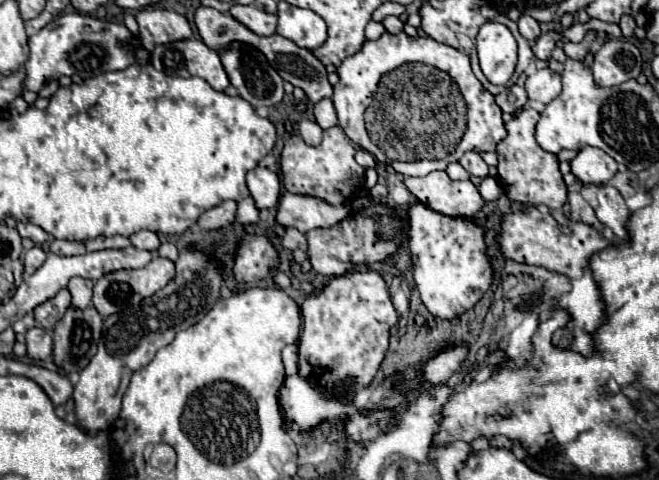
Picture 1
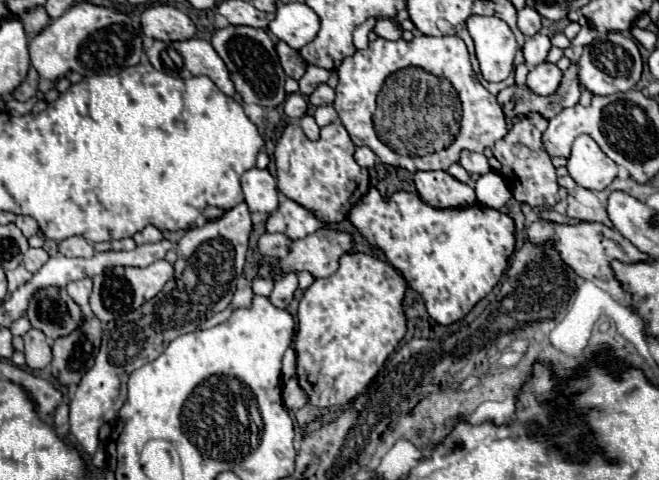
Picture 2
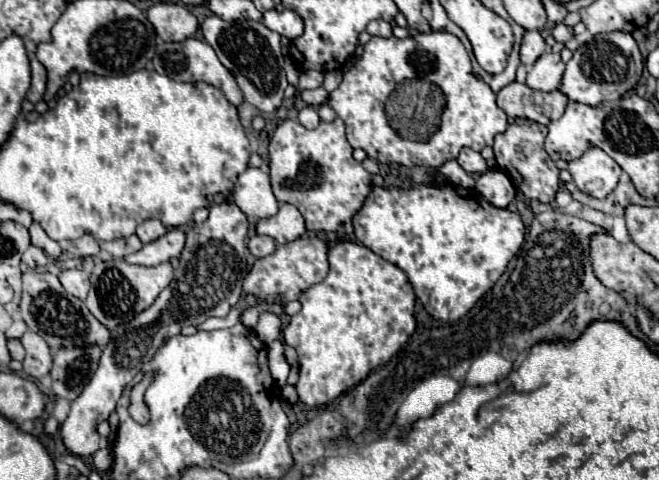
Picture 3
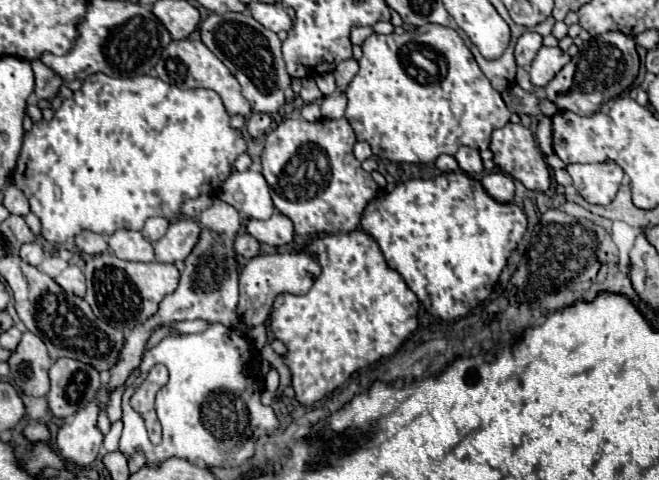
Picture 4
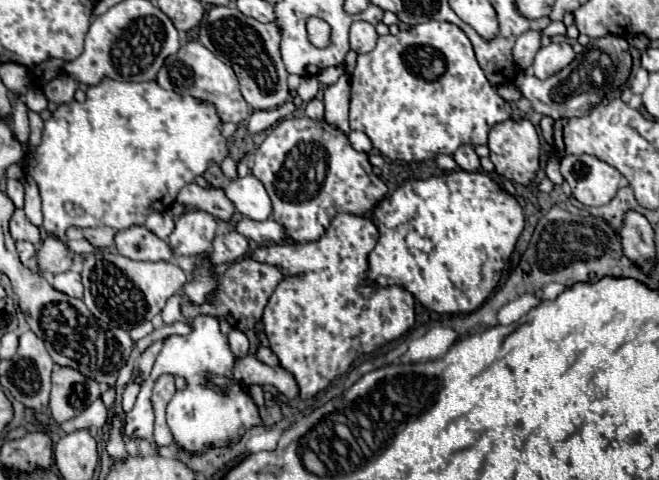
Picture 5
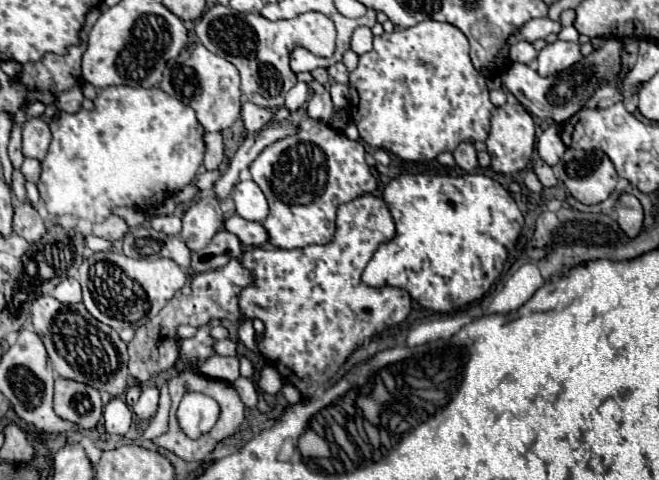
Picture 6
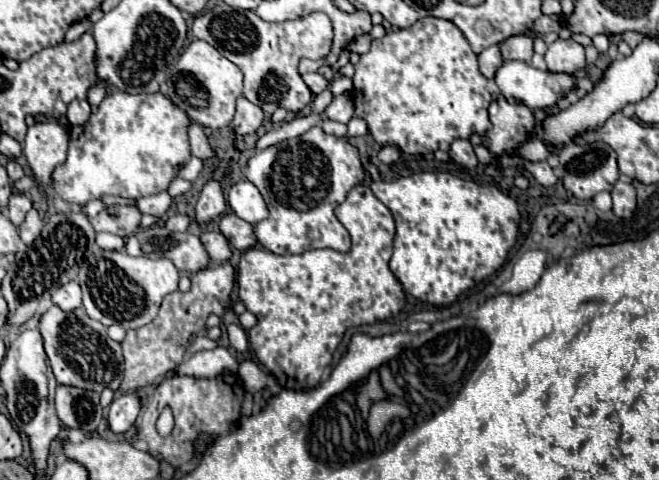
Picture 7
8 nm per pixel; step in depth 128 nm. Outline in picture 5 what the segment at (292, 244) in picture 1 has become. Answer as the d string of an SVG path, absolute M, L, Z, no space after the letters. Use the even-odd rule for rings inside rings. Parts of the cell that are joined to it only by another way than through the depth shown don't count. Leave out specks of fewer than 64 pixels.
M226 230L214 238L214 246L212 246L212 252L208 254L208 258L214 266L220 266L226 262L242 260L248 254L250 254L248 240L242 234L238 234L236 230Z

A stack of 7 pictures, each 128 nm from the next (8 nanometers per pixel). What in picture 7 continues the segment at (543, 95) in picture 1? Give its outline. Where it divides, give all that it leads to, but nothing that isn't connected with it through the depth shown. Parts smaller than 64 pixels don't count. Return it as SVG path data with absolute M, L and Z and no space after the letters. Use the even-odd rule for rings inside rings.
M558 38L552 42L544 54L544 60L548 64L550 72L578 72L586 68L586 58L584 58L584 48L574 42L574 40L562 40Z

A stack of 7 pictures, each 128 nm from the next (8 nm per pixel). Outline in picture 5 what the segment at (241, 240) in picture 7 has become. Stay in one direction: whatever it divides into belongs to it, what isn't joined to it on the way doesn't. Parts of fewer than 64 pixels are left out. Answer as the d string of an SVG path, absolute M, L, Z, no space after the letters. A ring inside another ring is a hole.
M242 218L238 224L236 224L236 230L246 236L248 240L254 240L258 242L260 246L266 246L266 244L280 244L284 242L286 238L286 232L284 228L274 220L274 218L268 218L264 222L256 222L256 220L250 220L250 218Z

